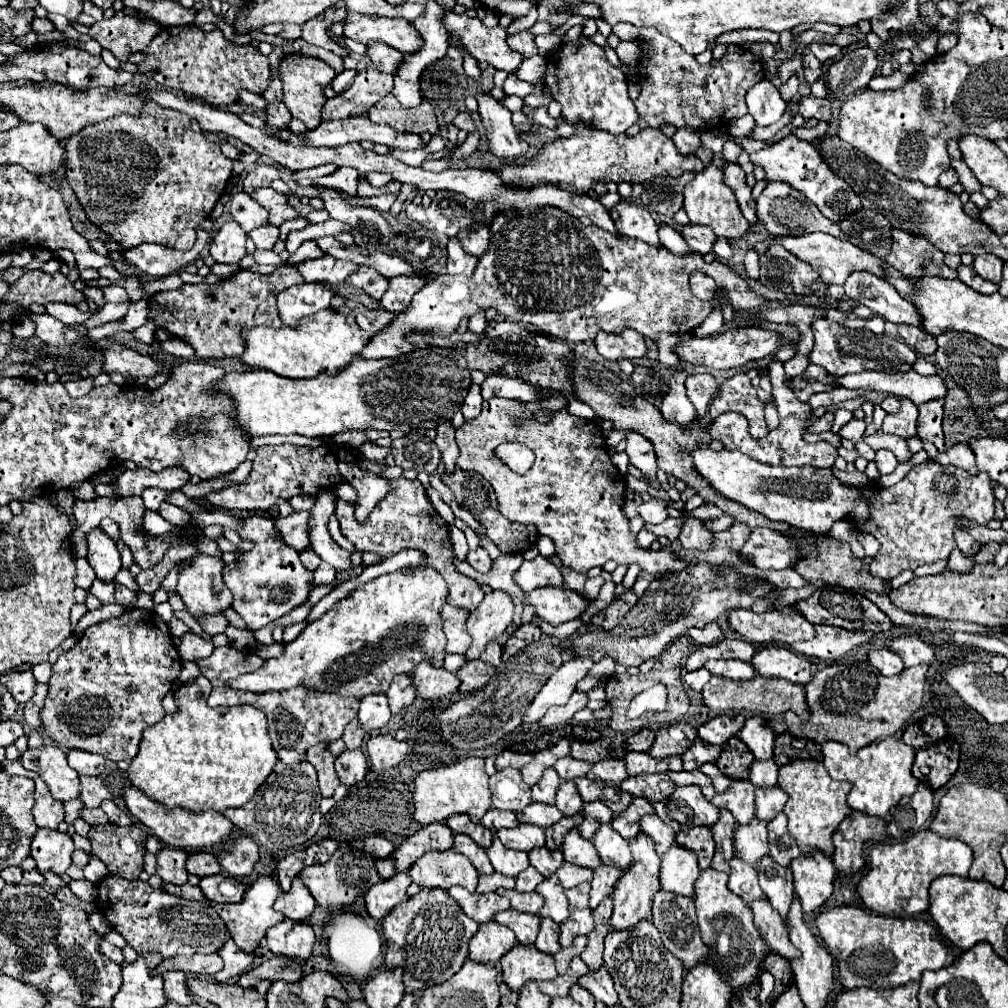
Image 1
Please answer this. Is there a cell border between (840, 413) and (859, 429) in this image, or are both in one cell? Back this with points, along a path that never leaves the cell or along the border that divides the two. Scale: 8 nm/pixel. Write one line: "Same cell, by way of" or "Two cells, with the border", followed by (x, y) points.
Two cells, with the border (839, 434), (841, 427), (844, 427), (847, 423), (849, 423), (849, 421), (851, 421), (851, 419), (854, 416)

